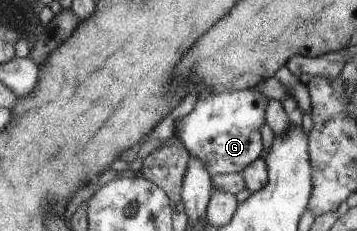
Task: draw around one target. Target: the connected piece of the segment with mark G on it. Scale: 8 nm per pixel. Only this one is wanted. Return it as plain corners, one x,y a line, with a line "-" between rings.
211,87
201,89
195,101
195,107
184,117
175,121
174,135
183,143
185,149
193,157
197,157
208,175
220,175
242,172
247,165
258,160
263,153
259,129
265,124
266,107
269,99
253,89
241,89
214,92

